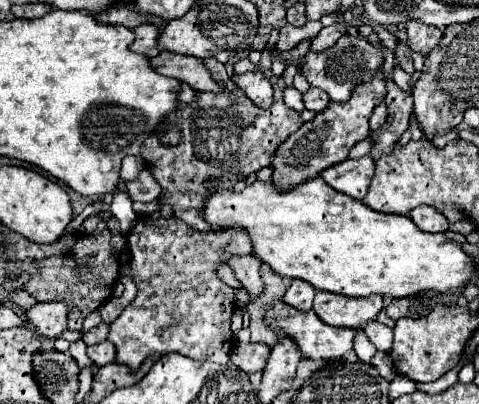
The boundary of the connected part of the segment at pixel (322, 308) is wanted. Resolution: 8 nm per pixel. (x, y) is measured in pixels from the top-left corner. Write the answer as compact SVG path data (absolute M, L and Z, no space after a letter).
M317 291L313 299L313 311L317 317L333 327L363 327L373 321L383 309L383 297L343 297L337 293Z

